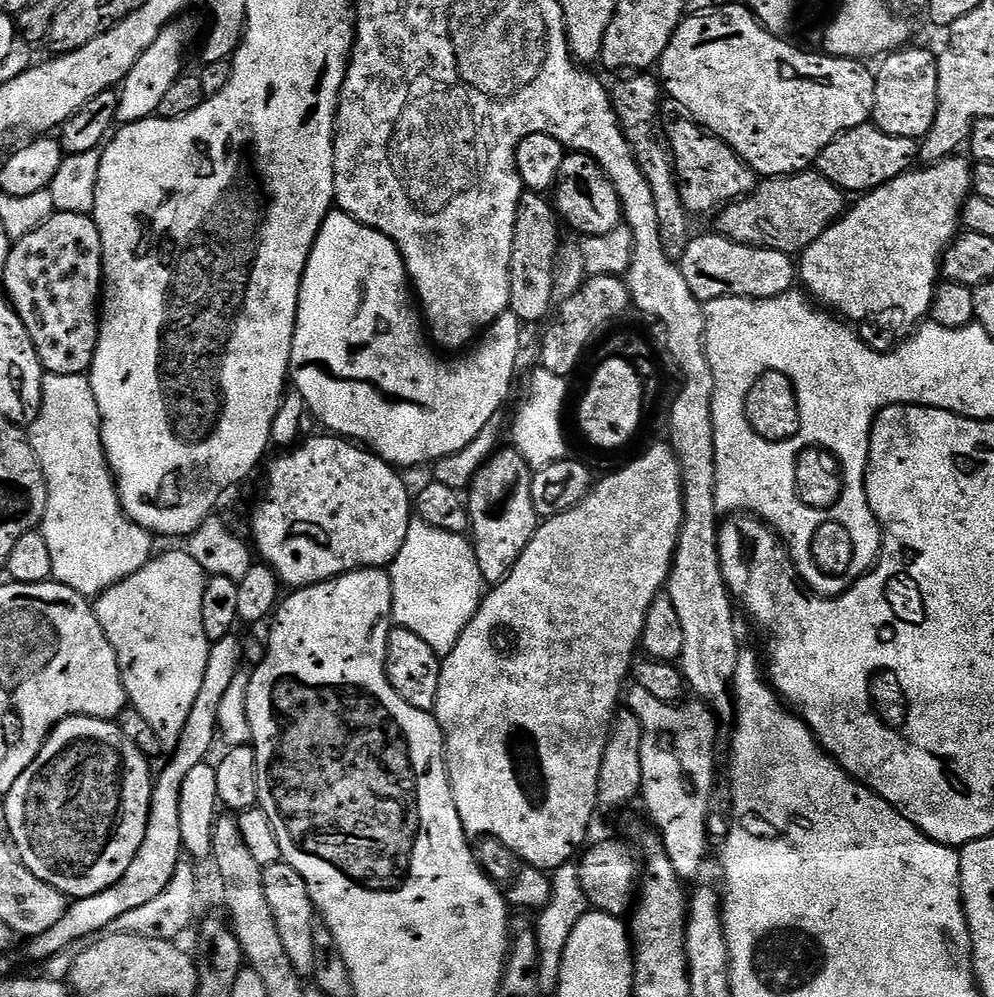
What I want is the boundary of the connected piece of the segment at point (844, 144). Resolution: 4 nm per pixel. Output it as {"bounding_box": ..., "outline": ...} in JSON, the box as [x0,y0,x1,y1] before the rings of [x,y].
{"bounding_box":[814,122,920,194],"outline":[[[869,122],[849,132],[841,132],[830,146],[826,146],[826,150],[822,150],[814,168],[846,194],[867,194],[909,171],[917,163],[919,155],[920,144],[917,141],[886,134]]]}

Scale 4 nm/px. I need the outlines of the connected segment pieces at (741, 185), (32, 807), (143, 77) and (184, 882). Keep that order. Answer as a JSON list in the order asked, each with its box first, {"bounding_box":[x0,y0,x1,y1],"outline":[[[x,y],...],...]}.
[{"bounding_box":[662,99,758,213],"outline":[[[669,99],[663,105],[662,127],[668,149],[672,151],[676,179],[680,181],[682,202],[689,213],[715,213],[733,200],[749,196],[758,186],[758,177],[752,167],[726,142],[701,128],[677,100]]]},{"bounding_box":[3,716,154,900],"outline":[[[71,716],[56,725],[40,753],[34,758],[34,762],[30,762],[30,766],[26,766],[26,770],[22,770],[22,774],[14,782],[14,786],[3,797],[4,820],[8,823],[9,832],[7,835],[16,849],[20,861],[38,878],[42,878],[42,882],[54,886],[69,898],[81,900],[114,886],[114,882],[118,882],[122,878],[122,874],[126,874],[126,870],[130,870],[130,862],[134,862],[134,854],[138,854],[138,846],[142,846],[142,838],[146,838],[146,822],[150,818],[150,802],[154,787],[154,772],[148,769],[148,764],[150,764],[149,757],[143,756],[138,750],[138,746],[134,746],[134,742],[130,742],[130,738],[126,738],[126,734],[122,734],[119,723],[111,720],[95,720],[92,716]]]},{"bounding_box":[116,22,188,126],"outline":[[[180,22],[167,24],[154,38],[154,46],[134,62],[130,74],[119,85],[120,101],[118,102],[118,114],[116,115],[116,124],[123,126],[133,124],[139,120],[146,120],[156,116],[158,105],[162,103],[162,97],[168,93],[170,86],[174,86],[176,79],[185,71],[184,68],[184,47],[188,44],[188,36],[184,33],[184,28]]]},{"bounding_box":[44,858,196,981],"outline":[[[182,858],[178,864],[178,869],[174,872],[174,876],[170,880],[170,884],[158,894],[151,902],[146,902],[143,906],[138,906],[135,910],[130,910],[127,914],[122,914],[121,918],[116,918],[114,922],[110,922],[99,934],[86,935],[80,940],[71,943],[66,950],[54,955],[48,961],[45,961],[44,972],[51,980],[65,981],[72,972],[73,964],[77,960],[78,954],[88,950],[94,942],[98,942],[101,936],[110,937],[113,934],[130,932],[142,934],[143,937],[162,938],[163,940],[175,941],[192,922],[196,912],[196,872],[194,870],[195,863],[189,859]]]}]

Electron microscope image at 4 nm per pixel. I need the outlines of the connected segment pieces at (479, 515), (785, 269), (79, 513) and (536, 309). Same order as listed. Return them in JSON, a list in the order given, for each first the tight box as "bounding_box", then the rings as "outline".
[{"bounding_box":[466,447,542,586],"outline":[[[507,447],[492,453],[466,492],[471,542],[476,547],[478,566],[488,586],[502,583],[510,570],[514,570],[518,558],[522,558],[522,550],[530,546],[530,538],[542,523],[542,518],[534,510],[533,469],[528,467],[515,447]]]},{"bounding_box":[678,234,798,302],"outline":[[[719,234],[711,235],[693,235],[690,246],[686,246],[686,254],[678,261],[682,278],[686,278],[686,284],[702,302],[727,296],[765,300],[793,291],[798,280],[798,264],[789,253],[739,244]]]},{"bounding_box":[27,373,153,598],"outline":[[[47,373],[42,382],[42,406],[38,418],[27,425],[28,441],[38,458],[46,478],[46,514],[42,531],[50,546],[52,580],[70,586],[78,594],[95,598],[110,586],[122,582],[151,560],[153,533],[147,532],[124,512],[116,478],[108,464],[100,433],[100,410],[87,375]]]},{"bounding_box":[508,191,562,325],"outline":[[[521,191],[514,222],[514,246],[510,254],[508,307],[525,325],[536,324],[548,311],[553,311],[552,300],[557,299],[556,253],[562,243],[560,228],[562,221],[547,195]]]}]

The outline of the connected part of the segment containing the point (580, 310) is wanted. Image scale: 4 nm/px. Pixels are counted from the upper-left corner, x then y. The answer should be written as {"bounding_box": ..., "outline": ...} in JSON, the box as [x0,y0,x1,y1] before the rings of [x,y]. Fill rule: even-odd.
{"bounding_box":[539,276,630,378],"outline":[[[588,276],[584,285],[572,296],[563,301],[564,304],[555,313],[556,321],[552,328],[544,332],[544,345],[540,348],[539,363],[550,374],[558,374],[565,378],[571,377],[576,363],[584,356],[584,351],[592,344],[592,339],[607,326],[611,320],[616,320],[627,308],[630,308],[630,297],[627,283],[618,276]]]}

